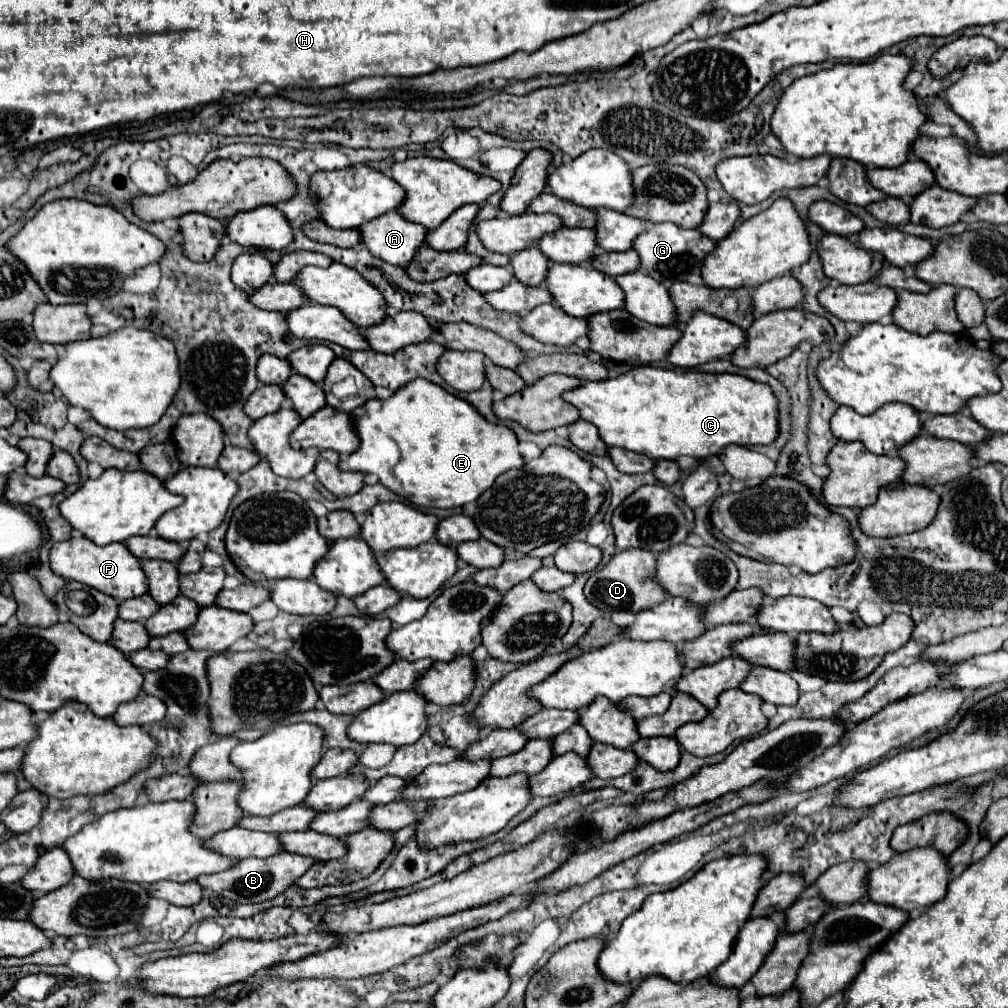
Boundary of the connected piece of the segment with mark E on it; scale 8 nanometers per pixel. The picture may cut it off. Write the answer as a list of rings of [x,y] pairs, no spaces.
[[[426,379],[402,385],[402,389],[394,391],[388,399],[366,401],[366,405],[362,405],[362,413],[352,417],[352,423],[360,439],[360,447],[346,459],[340,459],[340,471],[376,475],[378,483],[412,501],[416,507],[462,507],[470,501],[476,501],[498,475],[524,465],[522,455],[518,453],[518,439],[514,431],[504,425],[488,423],[468,401],[454,397],[440,385],[434,385]]]

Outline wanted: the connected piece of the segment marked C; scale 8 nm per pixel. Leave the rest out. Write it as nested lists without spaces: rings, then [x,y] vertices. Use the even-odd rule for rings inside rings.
[[[638,365],[614,379],[582,383],[580,387],[566,391],[562,399],[578,407],[580,419],[598,427],[598,435],[608,447],[624,447],[650,459],[676,459],[680,455],[706,459],[718,455],[726,445],[768,445],[778,435],[778,403],[774,393],[770,387],[742,375],[712,375],[700,371],[678,373],[672,369]]]

